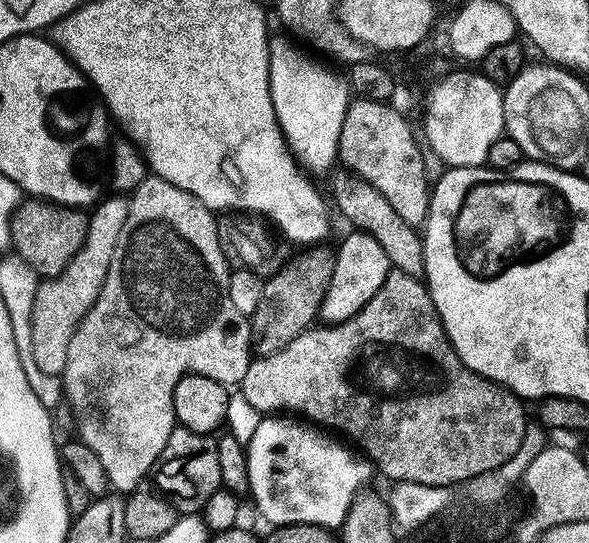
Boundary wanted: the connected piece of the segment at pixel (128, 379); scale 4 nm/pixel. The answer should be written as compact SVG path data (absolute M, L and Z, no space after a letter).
M148 176L144 182L132 190L127 203L129 216L125 216L125 228L121 228L119 243L113 256L113 264L109 264L109 276L105 276L105 284L89 312L81 320L77 332L73 332L73 340L69 340L69 357L65 360L62 387L66 405L71 405L71 414L75 417L75 426L79 429L78 437L93 452L97 452L97 460L101 460L107 472L107 480L112 491L126 496L137 489L143 478L155 469L155 461L161 456L161 448L165 448L169 436L175 431L175 409L173 408L173 392L177 384L187 374L200 374L207 370L205 376L223 383L228 388L238 387L242 383L245 372L253 357L252 323L248 315L237 312L233 299L229 296L229 280L232 267L221 252L221 244L217 236L219 223L216 215L197 196L185 192L185 188L177 188L177 184L169 184L169 180Z

